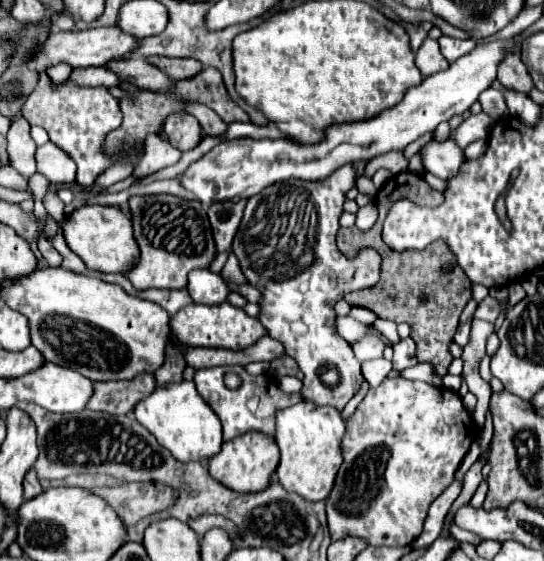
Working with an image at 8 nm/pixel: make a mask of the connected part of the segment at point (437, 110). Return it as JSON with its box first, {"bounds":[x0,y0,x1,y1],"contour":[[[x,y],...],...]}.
{"bounds":[182,37,520,205],"contour":[[[514,37],[478,45],[470,55],[460,57],[446,71],[438,71],[426,77],[420,85],[410,87],[398,105],[382,111],[370,121],[332,125],[330,129],[326,129],[326,139],[316,145],[296,145],[284,139],[272,141],[250,137],[220,143],[184,171],[182,185],[206,205],[218,201],[236,203],[260,193],[264,187],[278,181],[286,181],[292,177],[316,181],[328,177],[346,163],[370,161],[388,151],[402,151],[420,135],[434,131],[442,121],[450,121],[454,115],[462,115],[464,111],[468,111],[472,103],[478,101],[480,93],[492,87],[492,83],[496,81],[498,65],[508,53],[520,53]]]}

